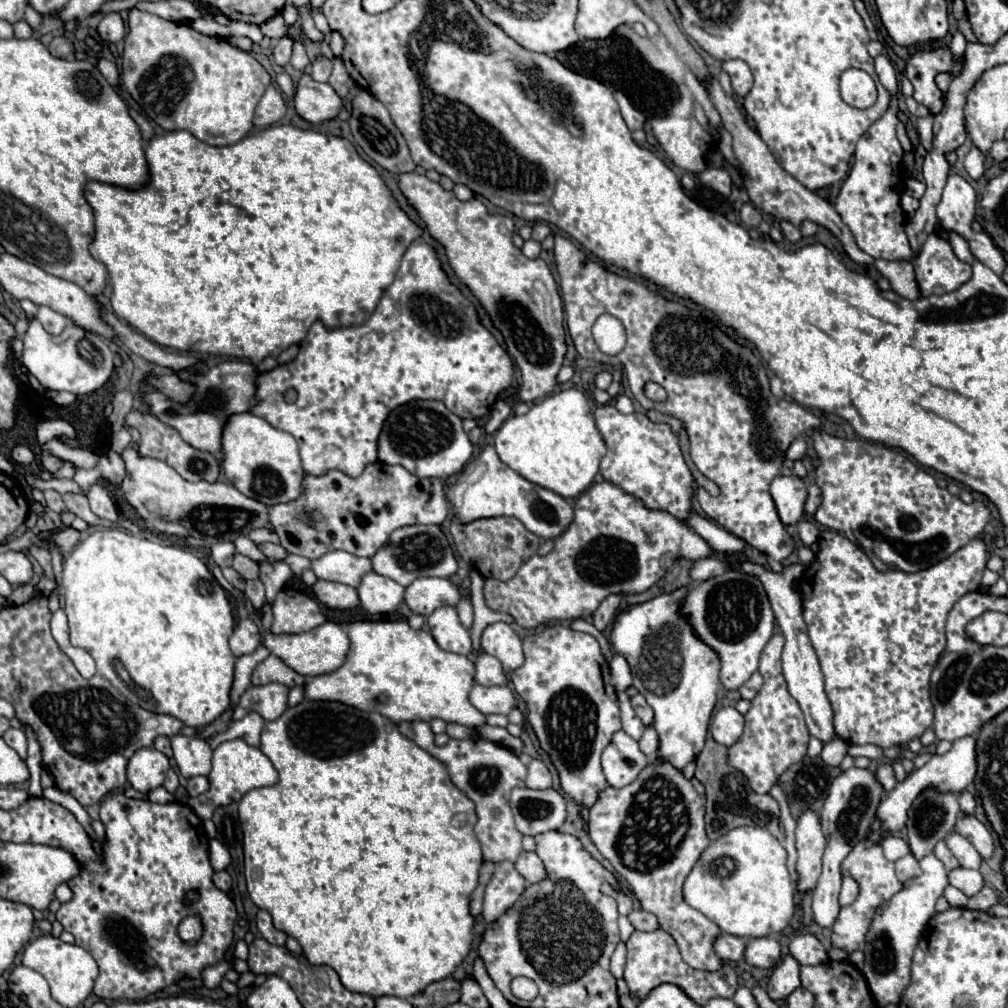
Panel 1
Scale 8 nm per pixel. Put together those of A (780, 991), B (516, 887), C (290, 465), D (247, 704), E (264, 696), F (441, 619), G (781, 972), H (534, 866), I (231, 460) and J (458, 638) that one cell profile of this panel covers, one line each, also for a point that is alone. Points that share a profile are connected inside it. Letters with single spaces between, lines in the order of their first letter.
A G
B
C I
D E
F J
H

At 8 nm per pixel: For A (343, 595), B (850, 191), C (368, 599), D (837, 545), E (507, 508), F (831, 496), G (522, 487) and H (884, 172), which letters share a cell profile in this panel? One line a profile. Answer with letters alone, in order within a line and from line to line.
A
B H
C
D
E G
F

